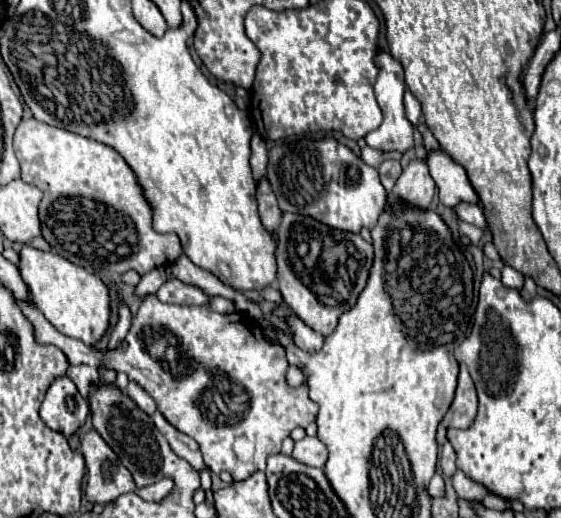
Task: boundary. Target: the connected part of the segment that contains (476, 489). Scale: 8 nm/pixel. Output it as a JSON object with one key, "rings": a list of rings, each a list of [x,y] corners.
{"rings":[[[456,471],[456,475],[452,477],[452,485],[454,485],[458,497],[462,497],[462,499],[478,499],[478,501],[482,501],[484,495],[488,493],[482,485],[468,479],[462,471]]]}

